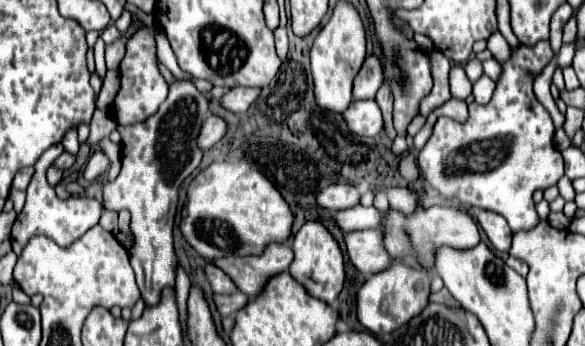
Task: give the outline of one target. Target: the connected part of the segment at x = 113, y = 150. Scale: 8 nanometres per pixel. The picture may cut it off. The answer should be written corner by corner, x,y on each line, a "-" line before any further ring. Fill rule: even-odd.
109,138
101,140
98,145
101,151
105,153
105,155
109,156
109,160
111,160
111,166
109,166
109,180
115,180
121,169
120,145
111,144

